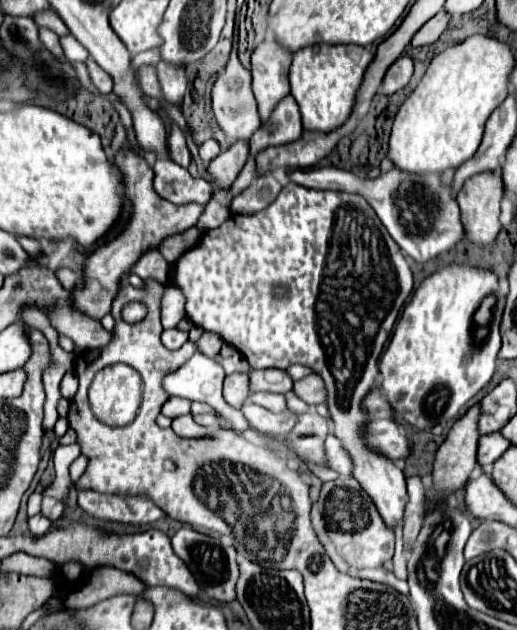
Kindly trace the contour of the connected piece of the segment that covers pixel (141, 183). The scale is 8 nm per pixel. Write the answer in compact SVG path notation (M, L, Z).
M133 151L119 153L117 159L115 159L115 165L121 171L121 179L123 179L123 187L125 187L125 197L131 201L131 217L129 217L127 225L123 227L123 231L117 237L113 237L111 241L103 243L101 247L97 247L89 255L87 265L85 265L83 283L73 293L75 307L79 307L79 311L83 311L87 315L93 315L93 319L101 319L103 315L109 313L111 299L119 291L121 277L129 271L129 267L147 249L157 247L169 235L183 233L185 229L193 227L199 221L199 217L203 215L203 211L205 211L205 205L201 205L201 203L173 205L173 203L161 199L155 193L155 189L153 189L153 171L151 171L151 167L137 153L133 153Z

